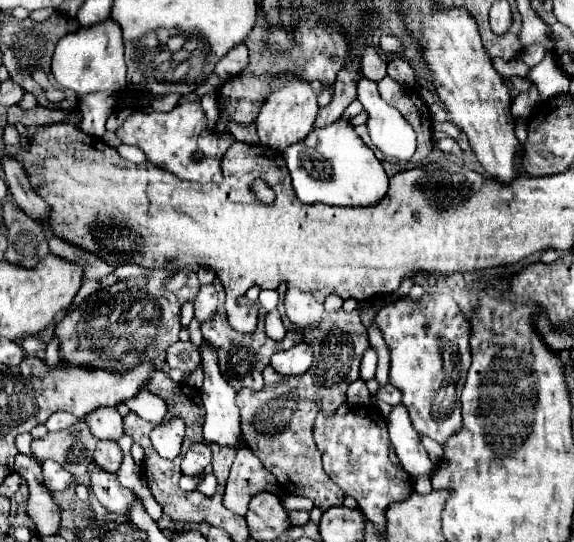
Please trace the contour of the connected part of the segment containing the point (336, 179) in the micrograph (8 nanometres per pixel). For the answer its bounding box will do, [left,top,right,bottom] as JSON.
[283,120,389,208]

